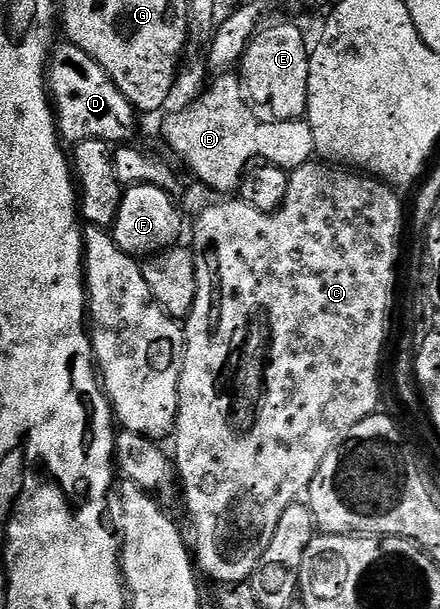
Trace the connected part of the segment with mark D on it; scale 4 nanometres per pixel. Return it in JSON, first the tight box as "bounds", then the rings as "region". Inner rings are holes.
{"bounds":[46,41,136,145],"region":[[[60,41],[53,46],[46,64],[48,94],[56,117],[56,130],[65,144],[75,145],[87,139],[101,139],[109,145],[124,145],[136,135],[136,108],[122,97],[118,85],[82,49]]]}

